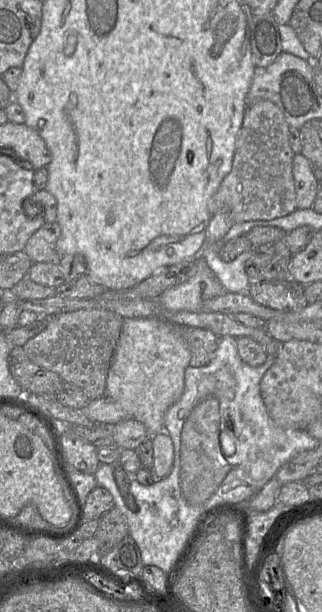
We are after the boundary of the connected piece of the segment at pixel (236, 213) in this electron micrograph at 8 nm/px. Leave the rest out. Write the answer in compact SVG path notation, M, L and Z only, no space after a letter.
M263 100L247 107L236 140L231 171L208 202L211 214L228 213L234 223L273 220L297 209L293 177L295 156L289 143L290 127L272 101Z

